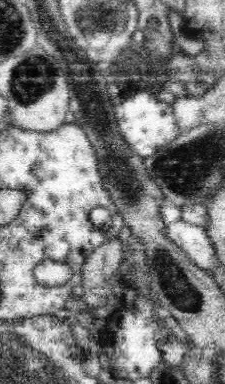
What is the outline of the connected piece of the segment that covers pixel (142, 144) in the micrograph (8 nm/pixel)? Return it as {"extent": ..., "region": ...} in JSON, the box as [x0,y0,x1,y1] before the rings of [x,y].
{"extent":[115,92,183,158],"region":[[[151,92],[135,93],[116,106],[115,112],[119,134],[127,141],[131,150],[143,158],[153,156],[159,148],[167,146],[183,133],[175,124],[175,115],[173,115],[171,105],[157,99]]]}

